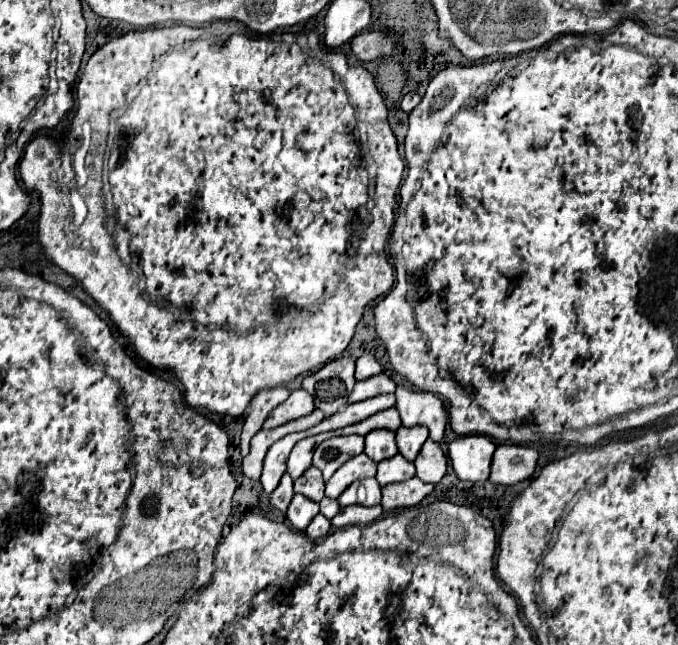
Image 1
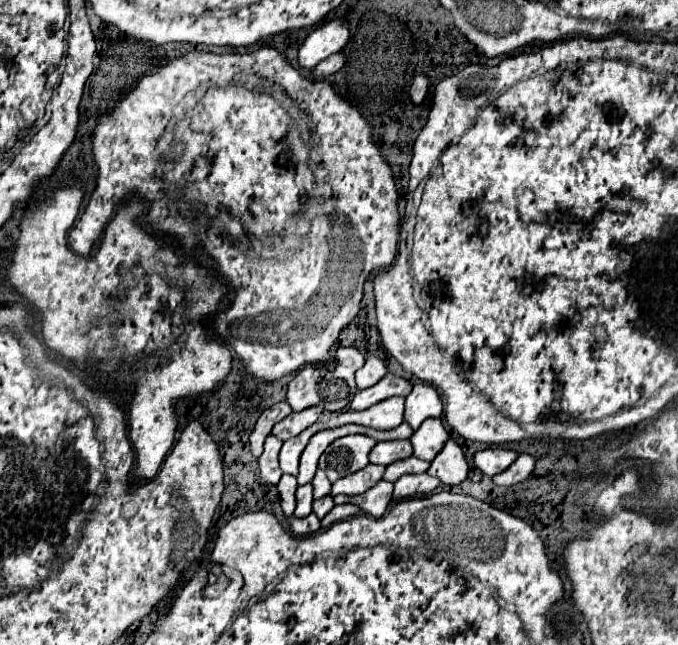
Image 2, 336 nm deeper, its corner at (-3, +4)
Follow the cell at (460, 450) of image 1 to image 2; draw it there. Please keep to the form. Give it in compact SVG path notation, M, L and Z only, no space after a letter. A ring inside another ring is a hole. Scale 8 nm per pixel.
M486 448L474 456L474 462L486 476L496 476L498 472L504 472L516 458L518 458L518 454L514 450Z

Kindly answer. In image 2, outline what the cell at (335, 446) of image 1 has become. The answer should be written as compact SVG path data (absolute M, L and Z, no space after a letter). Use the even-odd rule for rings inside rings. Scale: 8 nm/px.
M346 436L334 440L320 456L320 470L326 472L330 482L350 476L368 466L368 454L376 440L370 436Z

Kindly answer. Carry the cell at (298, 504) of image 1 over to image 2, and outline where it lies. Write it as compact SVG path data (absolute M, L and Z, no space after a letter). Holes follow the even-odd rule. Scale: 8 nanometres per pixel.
M304 484L304 486L298 486L298 490L296 490L296 510L294 510L294 516L304 518L310 512L312 512L312 484Z

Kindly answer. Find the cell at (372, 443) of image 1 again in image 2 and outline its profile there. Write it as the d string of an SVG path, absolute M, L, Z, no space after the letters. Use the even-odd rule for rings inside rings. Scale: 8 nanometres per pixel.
M388 440L388 442L378 442L372 452L370 452L370 462L372 464L382 464L388 466L392 462L404 460L412 456L412 444L410 440Z

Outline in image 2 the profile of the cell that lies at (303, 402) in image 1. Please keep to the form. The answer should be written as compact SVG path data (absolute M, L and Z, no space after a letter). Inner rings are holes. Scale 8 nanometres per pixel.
M318 406L306 408L306 410L302 410L302 412L292 412L290 416L286 416L282 422L278 422L278 424L274 426L272 434L278 436L282 442L284 442L284 440L290 440L290 438L298 436L302 430L306 430L308 426L312 426L312 424L318 420L320 412L322 412L322 408L318 408Z

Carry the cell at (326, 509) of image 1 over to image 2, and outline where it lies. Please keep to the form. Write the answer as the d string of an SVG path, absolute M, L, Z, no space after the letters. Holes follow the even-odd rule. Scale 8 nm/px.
M324 496L320 500L314 500L314 514L322 520L330 510L332 510L334 502L332 502L332 496Z

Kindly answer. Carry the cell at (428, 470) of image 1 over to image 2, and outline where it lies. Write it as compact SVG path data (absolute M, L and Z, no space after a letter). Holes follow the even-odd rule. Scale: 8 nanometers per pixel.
M448 440L444 450L432 460L428 474L436 476L446 486L456 486L466 480L468 470L470 468L468 468L462 448L454 440Z

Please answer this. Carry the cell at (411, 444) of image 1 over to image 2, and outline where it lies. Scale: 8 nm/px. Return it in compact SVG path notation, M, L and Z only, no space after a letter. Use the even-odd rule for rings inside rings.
M428 418L410 438L412 446L414 446L414 456L420 460L434 460L434 456L442 450L442 444L446 444L446 440L450 438L450 434L444 430L442 420L440 418Z

